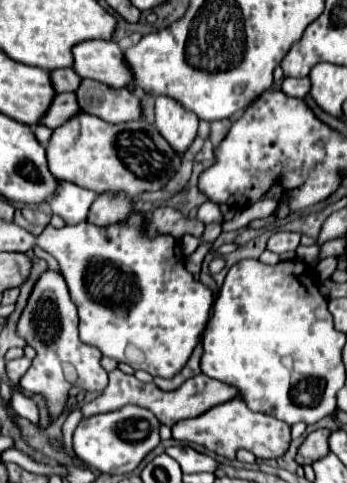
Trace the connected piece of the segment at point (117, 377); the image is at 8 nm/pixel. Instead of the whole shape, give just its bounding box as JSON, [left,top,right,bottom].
[82,370,238,428]

